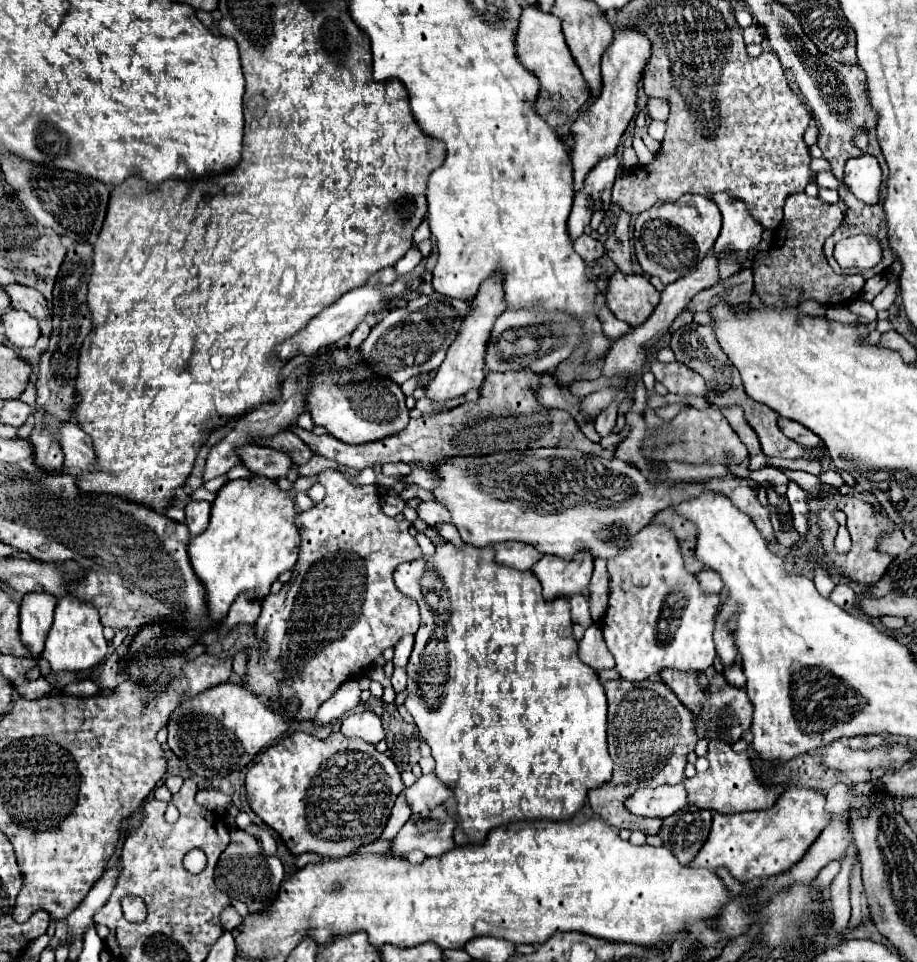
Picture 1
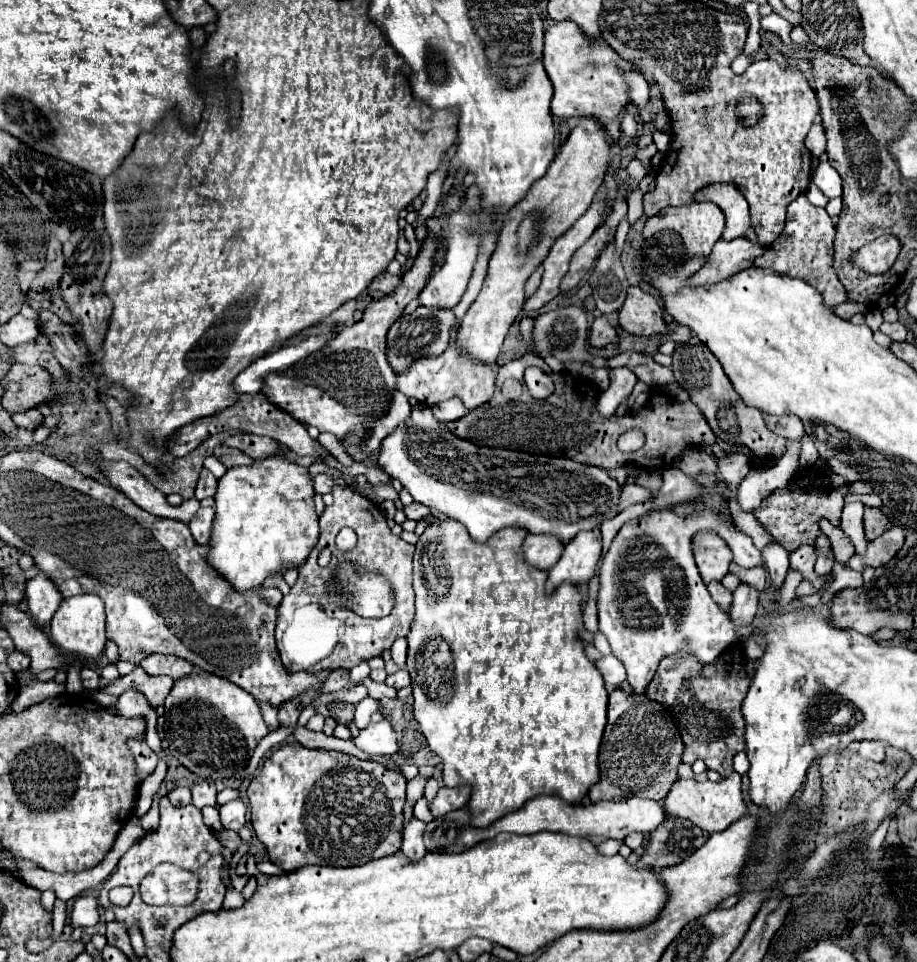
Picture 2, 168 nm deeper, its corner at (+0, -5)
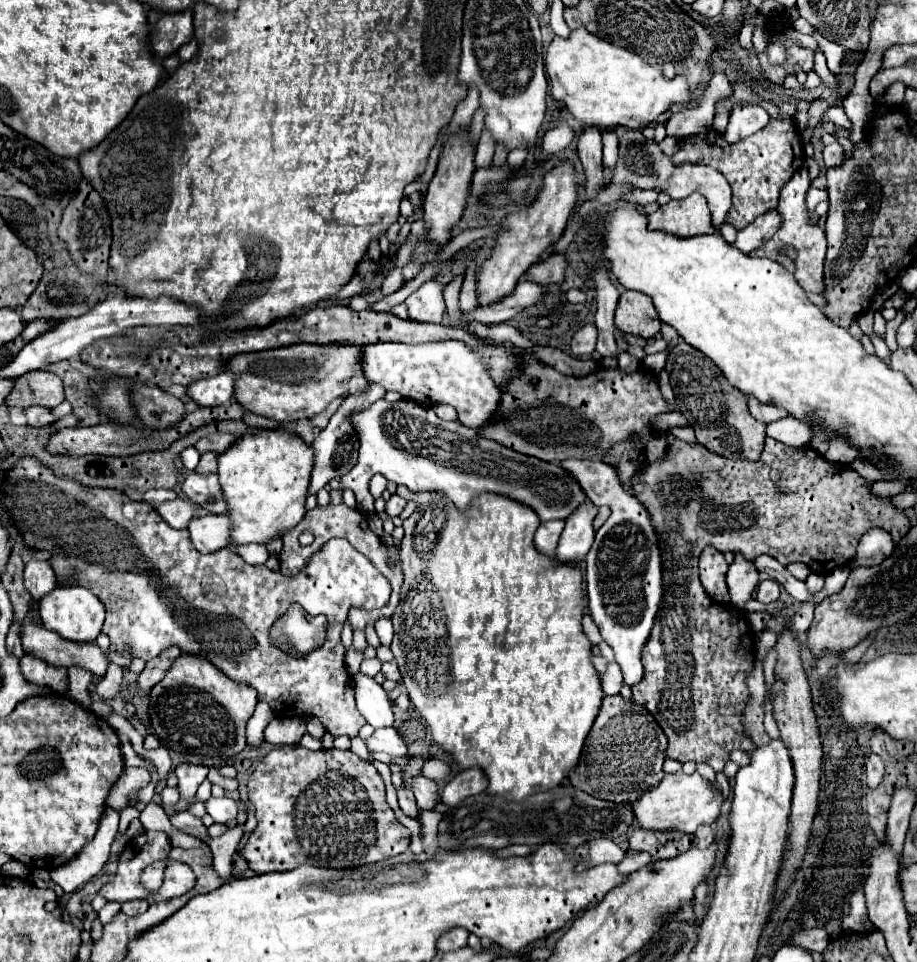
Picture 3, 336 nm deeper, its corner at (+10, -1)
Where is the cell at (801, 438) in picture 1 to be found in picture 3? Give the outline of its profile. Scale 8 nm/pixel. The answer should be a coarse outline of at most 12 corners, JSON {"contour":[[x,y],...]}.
{"contour":[[748,398],[750,414],[756,420],[770,424],[786,418],[786,410],[758,404],[758,400]]}

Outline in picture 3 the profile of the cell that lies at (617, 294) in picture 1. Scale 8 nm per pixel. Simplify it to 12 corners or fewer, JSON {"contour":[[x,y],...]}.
{"contour":[[622,292],[618,330],[652,338],[662,322],[646,294]]}

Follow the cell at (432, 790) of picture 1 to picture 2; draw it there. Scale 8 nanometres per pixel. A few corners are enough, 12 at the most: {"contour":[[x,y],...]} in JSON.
{"contour":[[470,786],[440,788],[430,804],[434,816],[444,816],[468,804]]}

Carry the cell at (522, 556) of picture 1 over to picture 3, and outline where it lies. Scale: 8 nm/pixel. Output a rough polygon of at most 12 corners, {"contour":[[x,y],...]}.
{"contour":[[542,522],[534,548],[552,558],[564,522]]}

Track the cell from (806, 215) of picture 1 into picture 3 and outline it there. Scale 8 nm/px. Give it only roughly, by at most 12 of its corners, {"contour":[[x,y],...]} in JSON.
{"contour":[[802,168],[780,192],[782,226],[752,256],[778,260],[794,246],[794,276],[824,294],[826,236],[806,208]]}

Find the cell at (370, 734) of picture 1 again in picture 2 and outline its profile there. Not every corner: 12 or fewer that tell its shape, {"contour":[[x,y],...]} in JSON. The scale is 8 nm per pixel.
{"contour":[[388,720],[360,730],[352,742],[370,754],[398,752]]}

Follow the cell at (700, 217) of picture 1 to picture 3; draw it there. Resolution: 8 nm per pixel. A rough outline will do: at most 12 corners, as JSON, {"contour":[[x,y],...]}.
{"contour":[[694,192],[648,216],[648,230],[712,234],[706,198]]}

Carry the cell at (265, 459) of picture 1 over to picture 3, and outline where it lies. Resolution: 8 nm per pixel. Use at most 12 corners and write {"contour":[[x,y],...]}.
{"contour":[[202,454],[196,472],[216,472],[218,454]]}

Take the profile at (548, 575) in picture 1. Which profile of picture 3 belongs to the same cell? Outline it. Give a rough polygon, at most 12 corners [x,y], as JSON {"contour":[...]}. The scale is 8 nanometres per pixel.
{"contour":[[584,502],[568,520],[554,560],[580,564],[598,508]]}

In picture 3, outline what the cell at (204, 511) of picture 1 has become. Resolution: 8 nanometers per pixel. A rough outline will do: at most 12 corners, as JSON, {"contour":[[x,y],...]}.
{"contour":[[224,514],[192,518],[188,532],[202,554],[228,546]]}

